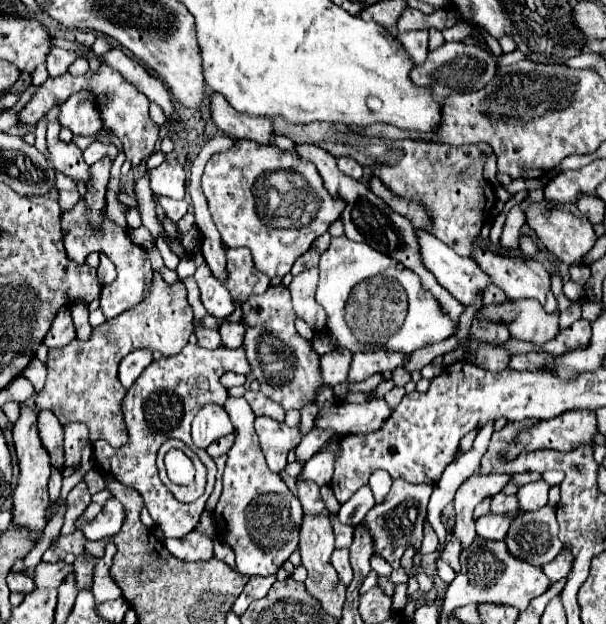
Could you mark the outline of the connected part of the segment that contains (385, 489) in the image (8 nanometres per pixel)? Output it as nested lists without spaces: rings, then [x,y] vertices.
[[[377,470],[371,475],[369,479],[369,486],[371,487],[373,495],[375,497],[375,504],[381,503],[381,501],[385,499],[386,495],[390,491],[392,481],[393,479],[389,475],[389,473],[384,470]]]

